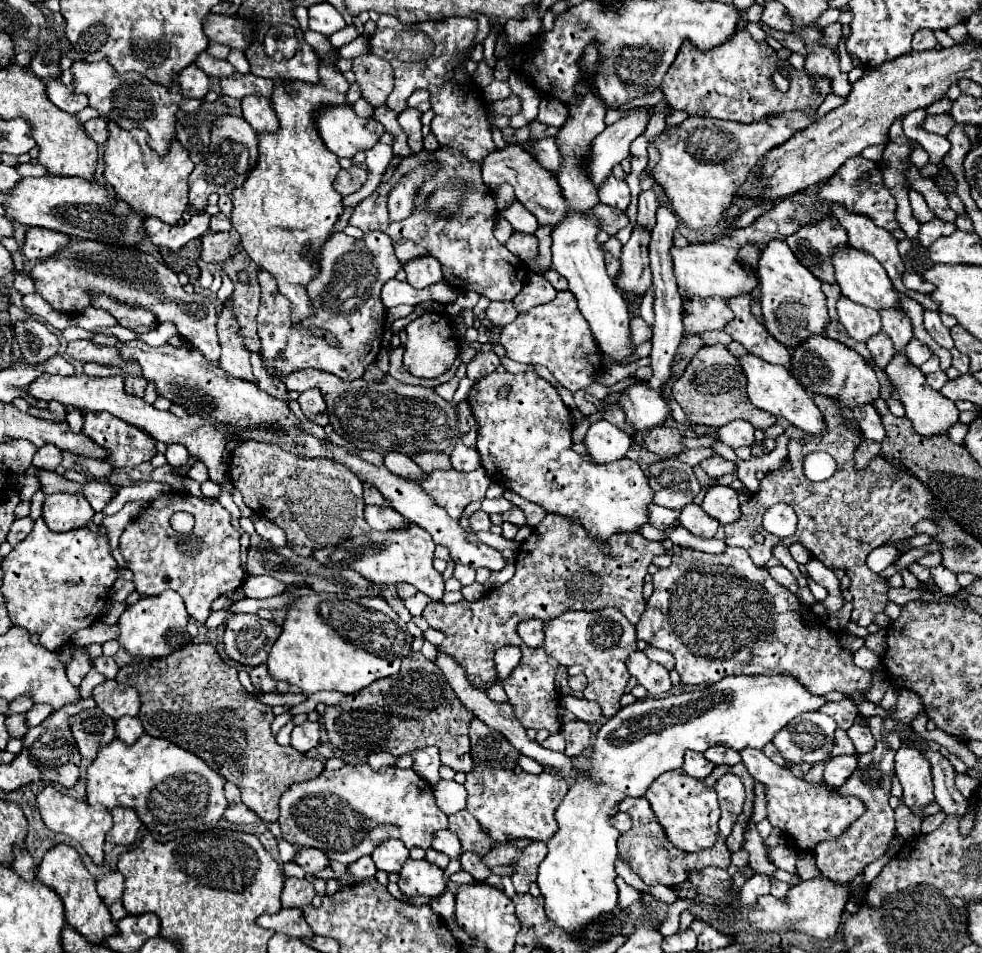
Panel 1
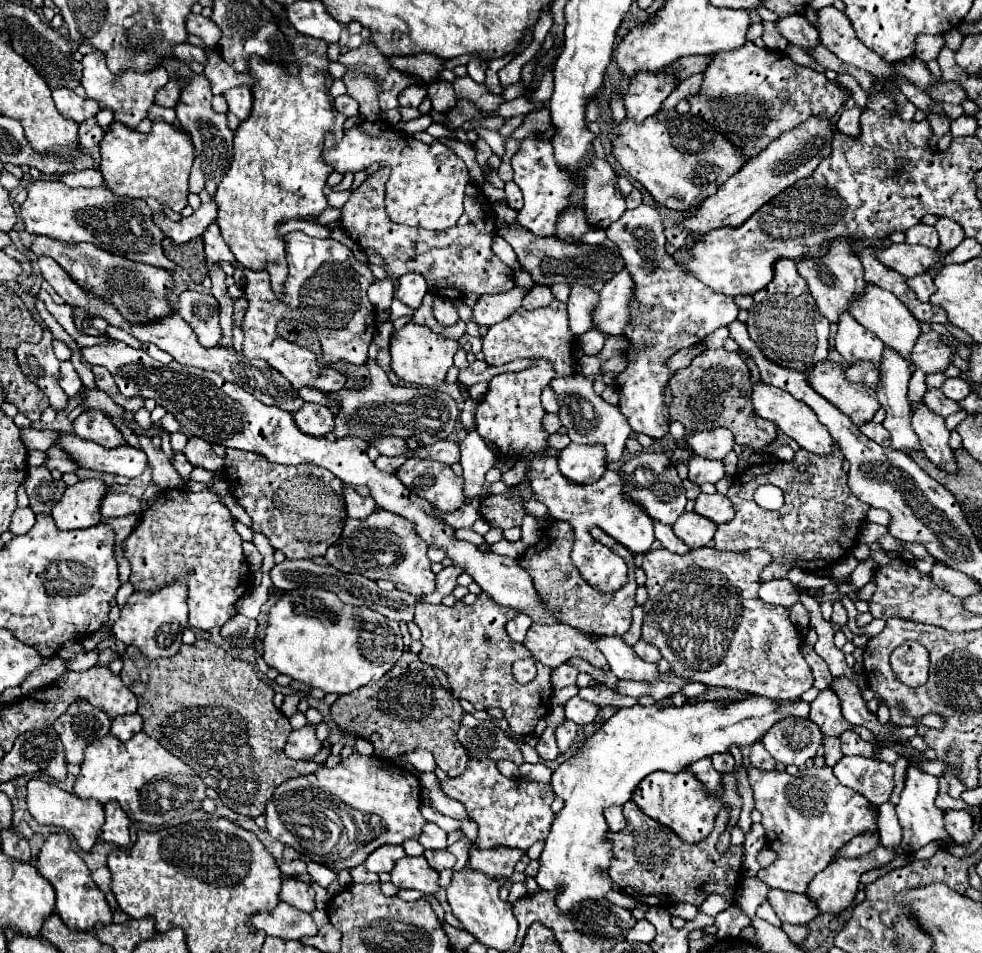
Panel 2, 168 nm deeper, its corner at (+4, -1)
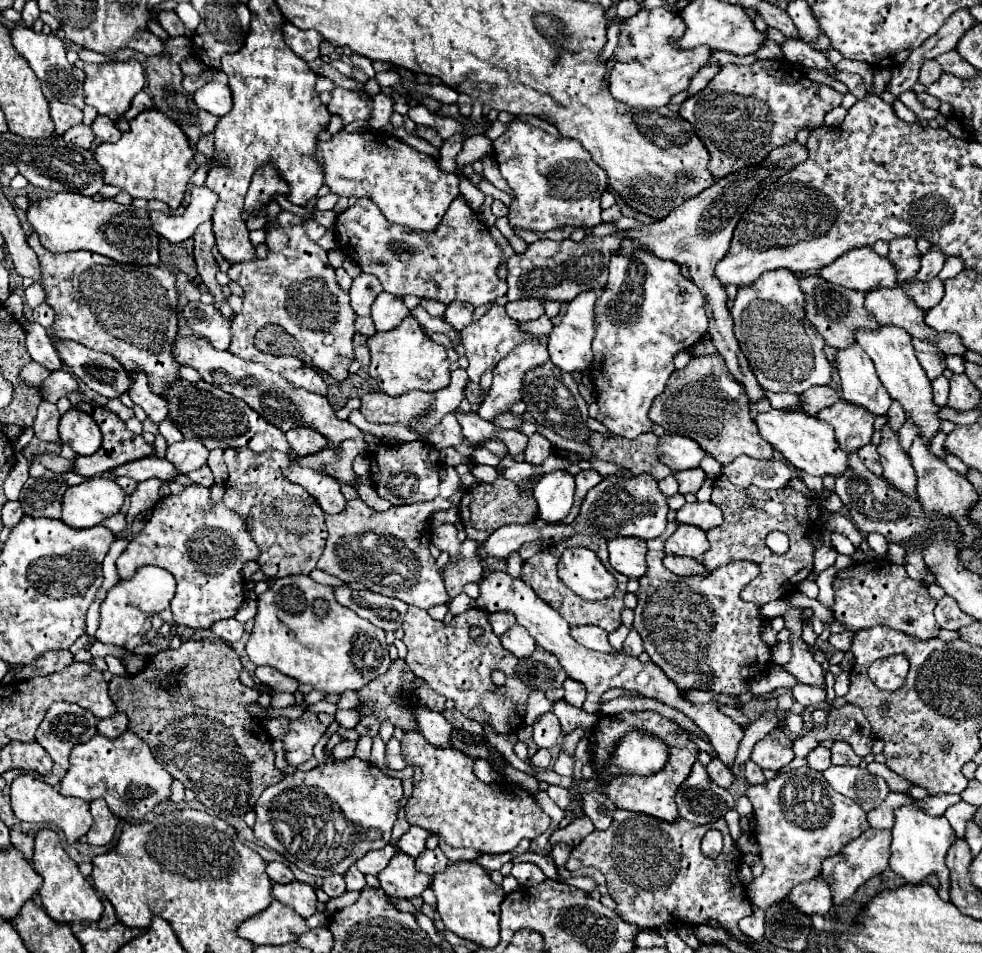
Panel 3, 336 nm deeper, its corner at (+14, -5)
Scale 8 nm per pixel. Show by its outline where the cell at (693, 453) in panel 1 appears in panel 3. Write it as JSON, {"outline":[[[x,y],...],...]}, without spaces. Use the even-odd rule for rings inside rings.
{"outline":[[[672,474],[666,476],[664,480],[660,480],[658,486],[660,486],[660,490],[662,490],[666,496],[674,496],[674,494],[678,492],[678,482],[676,482],[676,478],[674,478]]]}

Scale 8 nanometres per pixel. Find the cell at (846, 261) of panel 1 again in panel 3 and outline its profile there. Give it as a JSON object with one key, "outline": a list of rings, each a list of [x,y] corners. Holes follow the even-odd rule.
{"outline":[[[880,324],[876,330],[858,328],[856,340],[872,358],[876,372],[878,372],[882,384],[886,386],[890,398],[896,398],[898,402],[902,402],[906,414],[920,428],[920,436],[924,436],[924,440],[930,442],[932,436],[938,432],[938,426],[940,426],[940,420],[936,418],[938,406],[932,402],[930,380],[928,380],[928,376],[924,376],[924,372],[920,368],[920,362],[916,358],[914,346],[912,346],[912,336],[908,332],[904,332],[904,328],[900,328],[900,326]]]}

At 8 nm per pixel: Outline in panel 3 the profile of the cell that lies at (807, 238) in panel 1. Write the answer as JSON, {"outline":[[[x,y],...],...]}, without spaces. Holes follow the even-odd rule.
{"outline":[[[798,276],[800,288],[806,296],[804,310],[808,314],[808,320],[816,326],[816,330],[822,334],[828,346],[832,348],[844,348],[854,340],[856,328],[878,328],[878,322],[870,312],[864,308],[864,294],[858,290],[850,290],[844,286],[836,286],[832,282],[826,282],[820,276]]]}

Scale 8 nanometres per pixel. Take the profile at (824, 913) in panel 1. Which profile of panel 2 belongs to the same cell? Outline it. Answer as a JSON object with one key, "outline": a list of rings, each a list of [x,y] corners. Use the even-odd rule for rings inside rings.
{"outline":[[[878,844],[872,852],[868,852],[866,856],[858,856],[858,858],[834,858],[826,870],[822,870],[820,874],[816,874],[816,878],[810,882],[810,888],[808,888],[808,896],[818,904],[820,912],[822,914],[840,914],[844,912],[846,908],[852,906],[854,898],[856,898],[856,892],[858,892],[858,884],[860,884],[860,876],[864,872],[870,872],[870,870],[880,870],[882,866],[890,864],[896,856],[896,850],[894,848],[886,848],[882,844]]]}

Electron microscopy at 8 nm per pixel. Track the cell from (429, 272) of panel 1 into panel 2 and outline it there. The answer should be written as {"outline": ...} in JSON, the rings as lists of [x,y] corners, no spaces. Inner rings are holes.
{"outline":[[[410,272],[410,274],[404,274],[404,276],[398,280],[396,298],[398,298],[402,304],[406,304],[408,308],[418,310],[426,292],[428,292],[428,286],[426,286],[424,276]]]}

